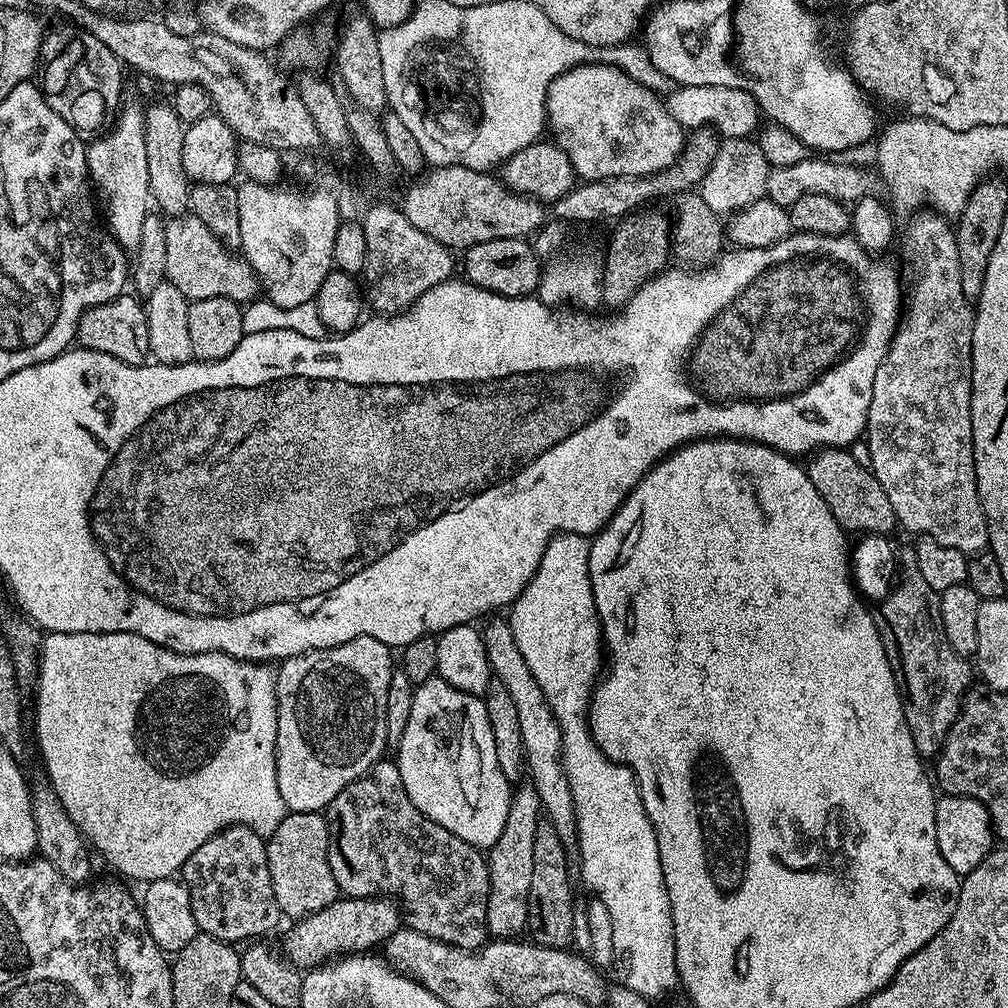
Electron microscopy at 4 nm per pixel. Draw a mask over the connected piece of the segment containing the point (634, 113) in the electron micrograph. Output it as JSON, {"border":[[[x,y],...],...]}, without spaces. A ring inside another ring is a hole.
{"border":[[[589,62],[587,64],[579,64],[577,68],[569,68],[567,72],[556,78],[556,81],[548,87],[548,97],[546,98],[546,128],[550,133],[554,143],[564,151],[566,158],[570,158],[570,166],[576,171],[577,177],[581,181],[588,181],[591,178],[603,178],[609,180],[615,176],[652,176],[656,172],[666,170],[672,164],[676,163],[680,158],[680,152],[684,149],[686,139],[685,129],[681,128],[678,122],[674,122],[674,118],[668,113],[668,105],[657,93],[651,92],[646,86],[642,86],[638,82],[634,82],[634,78],[630,78],[615,63],[612,64],[595,64]]]}

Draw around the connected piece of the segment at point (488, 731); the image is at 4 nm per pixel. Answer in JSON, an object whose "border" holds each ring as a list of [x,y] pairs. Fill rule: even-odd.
{"border":[[[483,700],[478,704],[416,704],[416,708],[410,706],[410,722],[406,722],[406,734],[402,734],[402,742],[399,748],[395,749],[394,763],[398,766],[402,786],[410,798],[410,802],[414,802],[414,806],[418,806],[418,810],[422,810],[422,814],[426,814],[426,818],[438,822],[438,826],[446,826],[446,830],[450,830],[450,834],[458,834],[458,838],[462,838],[462,842],[470,842],[475,848],[481,850],[492,848],[494,842],[498,842],[498,838],[502,838],[502,826],[506,826],[513,789],[498,766],[498,754],[494,754],[494,734],[488,717],[488,707],[484,705]]]}

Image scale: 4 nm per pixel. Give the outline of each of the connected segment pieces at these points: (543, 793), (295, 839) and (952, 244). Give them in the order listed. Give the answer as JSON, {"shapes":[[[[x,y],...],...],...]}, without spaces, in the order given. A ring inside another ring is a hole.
{"shapes":[[[[489,619],[487,621],[489,624],[482,628],[491,675],[502,686],[506,686],[514,702],[514,710],[518,710],[518,726],[522,730],[526,768],[530,773],[531,783],[536,785],[540,795],[545,817],[551,821],[558,838],[562,838],[563,848],[568,855],[577,855],[579,844],[576,808],[573,806],[572,792],[568,789],[564,779],[564,769],[560,763],[560,728],[542,694],[542,686],[534,682],[534,674],[530,674],[530,666],[526,666],[526,658],[522,658],[522,650],[518,650],[518,642],[514,642],[514,634],[507,619],[491,620]]],[[[288,812],[278,826],[278,830],[274,830],[272,836],[267,837],[266,843],[268,845],[268,865],[270,866],[270,882],[274,886],[274,898],[280,907],[281,917],[299,918],[302,916],[309,916],[318,910],[322,910],[326,906],[330,906],[338,898],[338,889],[334,882],[334,870],[330,870],[330,858],[328,857],[328,822],[327,819],[319,812]]],[[[921,211],[913,215],[904,228],[904,260],[912,271],[912,293],[907,293],[906,307],[902,312],[902,319],[892,337],[886,358],[882,358],[882,366],[878,366],[878,374],[874,374],[874,390],[870,398],[868,411],[868,460],[872,472],[878,478],[882,490],[886,490],[886,498],[890,498],[890,506],[894,506],[899,527],[909,528],[912,534],[933,536],[942,546],[956,548],[965,554],[979,554],[989,547],[988,519],[984,517],[984,507],[978,494],[976,481],[976,463],[972,449],[972,415],[970,414],[970,398],[972,397],[972,322],[974,308],[970,297],[962,294],[962,274],[958,270],[958,246],[953,225],[944,216],[933,214],[931,211]]]]}

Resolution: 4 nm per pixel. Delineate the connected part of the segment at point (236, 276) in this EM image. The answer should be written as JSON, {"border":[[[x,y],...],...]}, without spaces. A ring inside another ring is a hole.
{"border":[[[188,214],[183,218],[169,219],[164,225],[164,233],[166,234],[164,267],[166,280],[176,286],[189,302],[202,298],[230,298],[237,302],[251,302],[261,295],[260,279],[256,276],[255,270],[248,265],[243,255],[233,254],[224,247],[223,242],[214,238],[214,234],[210,234],[210,228],[206,226],[206,222],[202,222],[202,218]]]}

